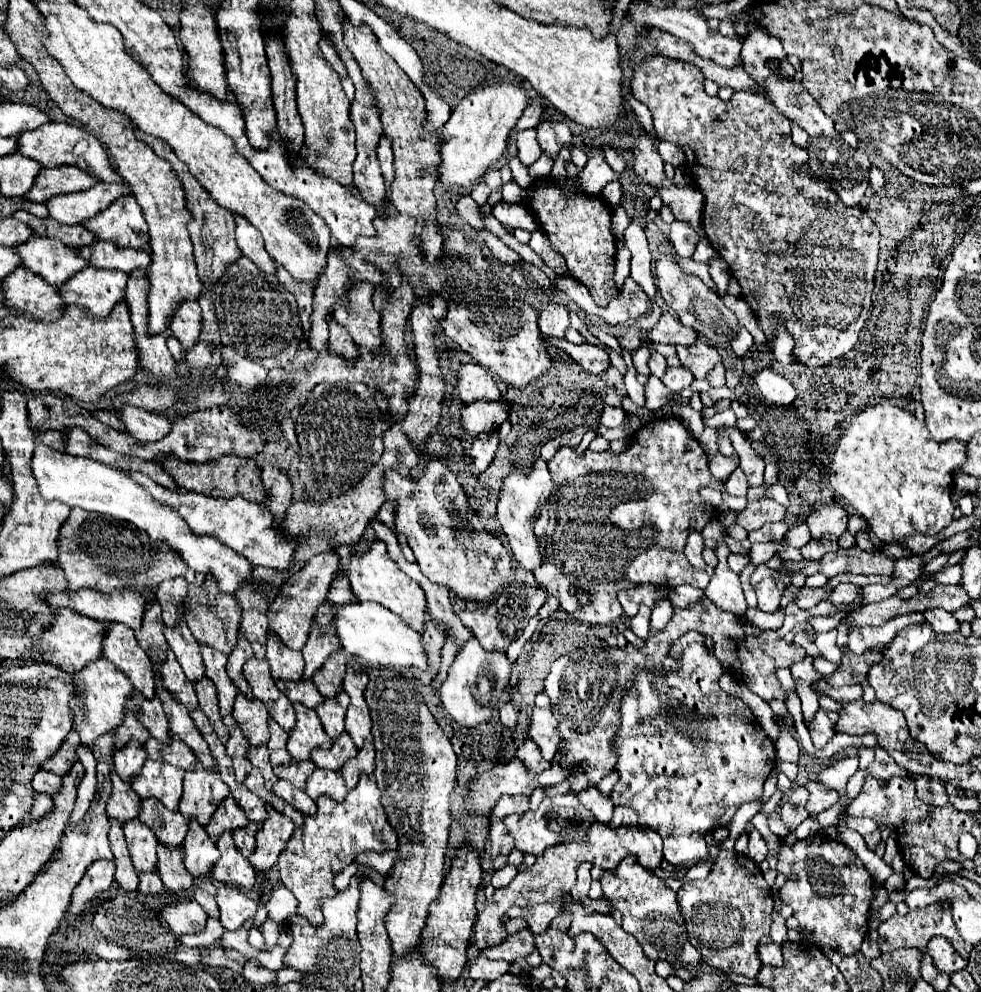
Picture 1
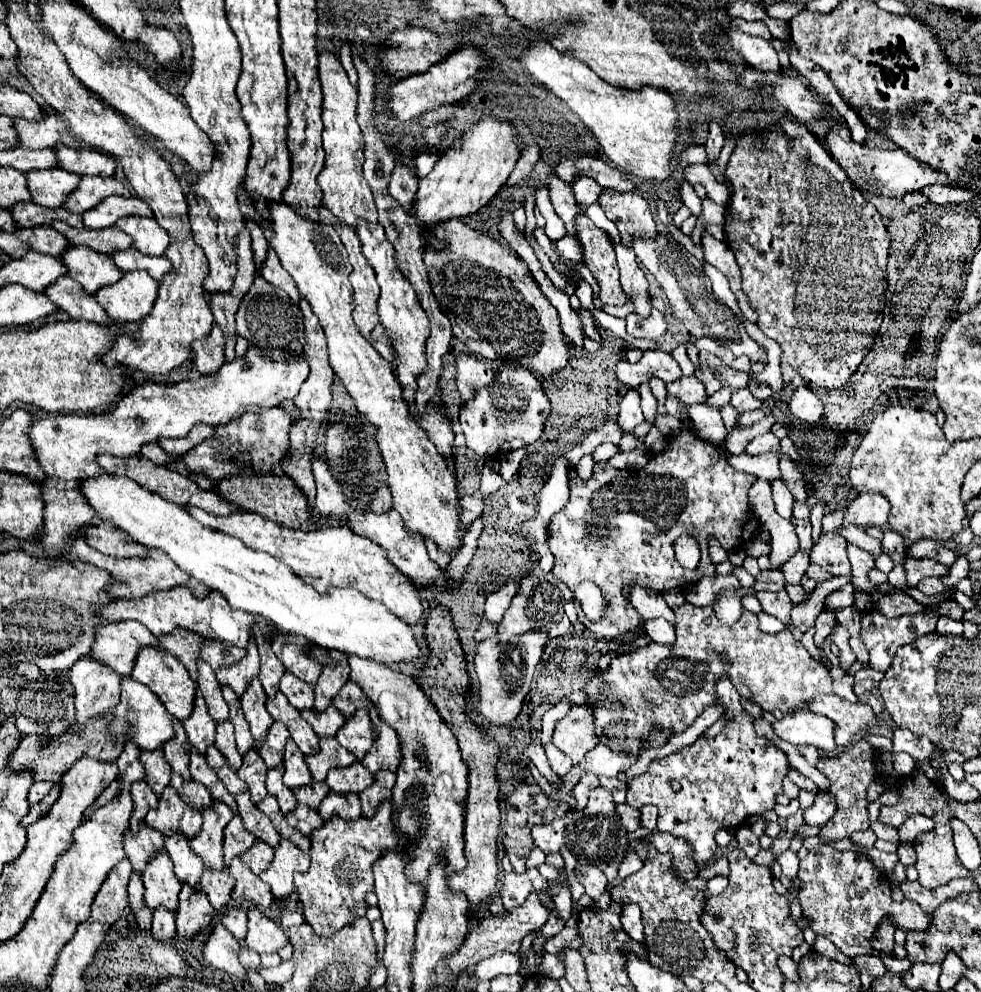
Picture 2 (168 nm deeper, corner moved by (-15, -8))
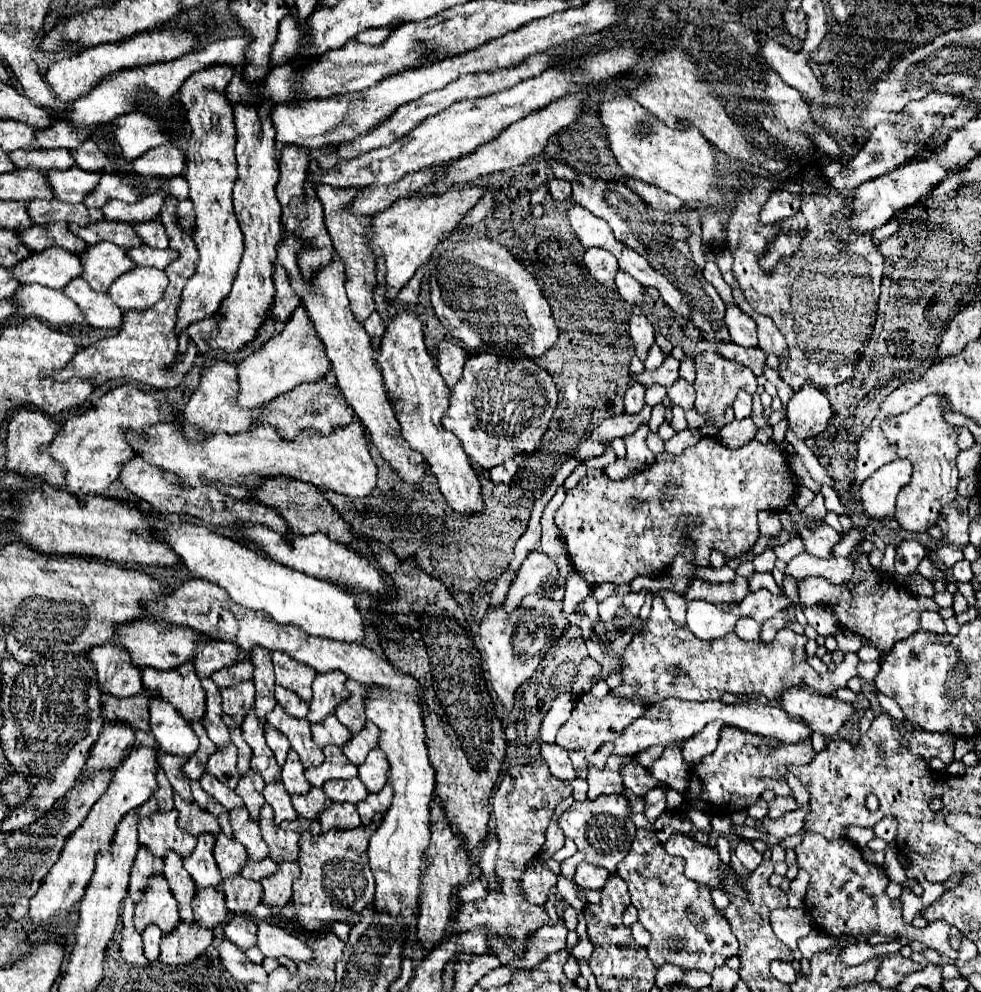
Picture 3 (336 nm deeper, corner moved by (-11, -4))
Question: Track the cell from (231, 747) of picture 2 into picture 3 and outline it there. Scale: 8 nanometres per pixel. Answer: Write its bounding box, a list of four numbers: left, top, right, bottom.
[206,743,240,789]

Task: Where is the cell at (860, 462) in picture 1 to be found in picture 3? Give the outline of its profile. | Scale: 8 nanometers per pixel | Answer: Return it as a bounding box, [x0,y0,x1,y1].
[882,395,960,533]

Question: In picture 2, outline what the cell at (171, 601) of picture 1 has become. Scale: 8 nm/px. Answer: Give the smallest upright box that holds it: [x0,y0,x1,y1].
[200,641,246,671]

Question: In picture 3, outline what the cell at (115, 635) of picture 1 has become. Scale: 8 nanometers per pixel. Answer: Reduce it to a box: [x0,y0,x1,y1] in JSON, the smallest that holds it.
[142,663,204,721]

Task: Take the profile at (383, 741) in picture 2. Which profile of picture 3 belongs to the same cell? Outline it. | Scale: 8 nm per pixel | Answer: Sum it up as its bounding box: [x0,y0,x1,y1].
[358,747,388,793]

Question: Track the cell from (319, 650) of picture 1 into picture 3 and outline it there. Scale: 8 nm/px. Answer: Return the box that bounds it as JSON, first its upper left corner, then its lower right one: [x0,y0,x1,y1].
[306,671,348,723]

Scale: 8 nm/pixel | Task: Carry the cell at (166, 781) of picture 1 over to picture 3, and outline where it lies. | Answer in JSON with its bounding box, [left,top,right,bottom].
[138,809,196,859]

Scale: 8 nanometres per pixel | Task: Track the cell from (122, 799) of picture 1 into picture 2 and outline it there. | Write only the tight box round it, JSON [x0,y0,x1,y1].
[124,823,164,871]

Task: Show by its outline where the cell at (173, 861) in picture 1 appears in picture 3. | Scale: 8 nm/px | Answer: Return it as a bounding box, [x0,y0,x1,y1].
[160,921,214,965]

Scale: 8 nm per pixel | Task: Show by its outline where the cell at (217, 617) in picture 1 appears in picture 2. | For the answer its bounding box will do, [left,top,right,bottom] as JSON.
[216,641,260,697]

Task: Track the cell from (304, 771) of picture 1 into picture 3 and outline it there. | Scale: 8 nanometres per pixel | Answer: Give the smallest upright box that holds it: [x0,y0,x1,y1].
[292,787,332,819]

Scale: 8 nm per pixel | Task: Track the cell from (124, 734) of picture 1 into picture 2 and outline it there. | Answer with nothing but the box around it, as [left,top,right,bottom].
[140,749,172,797]

